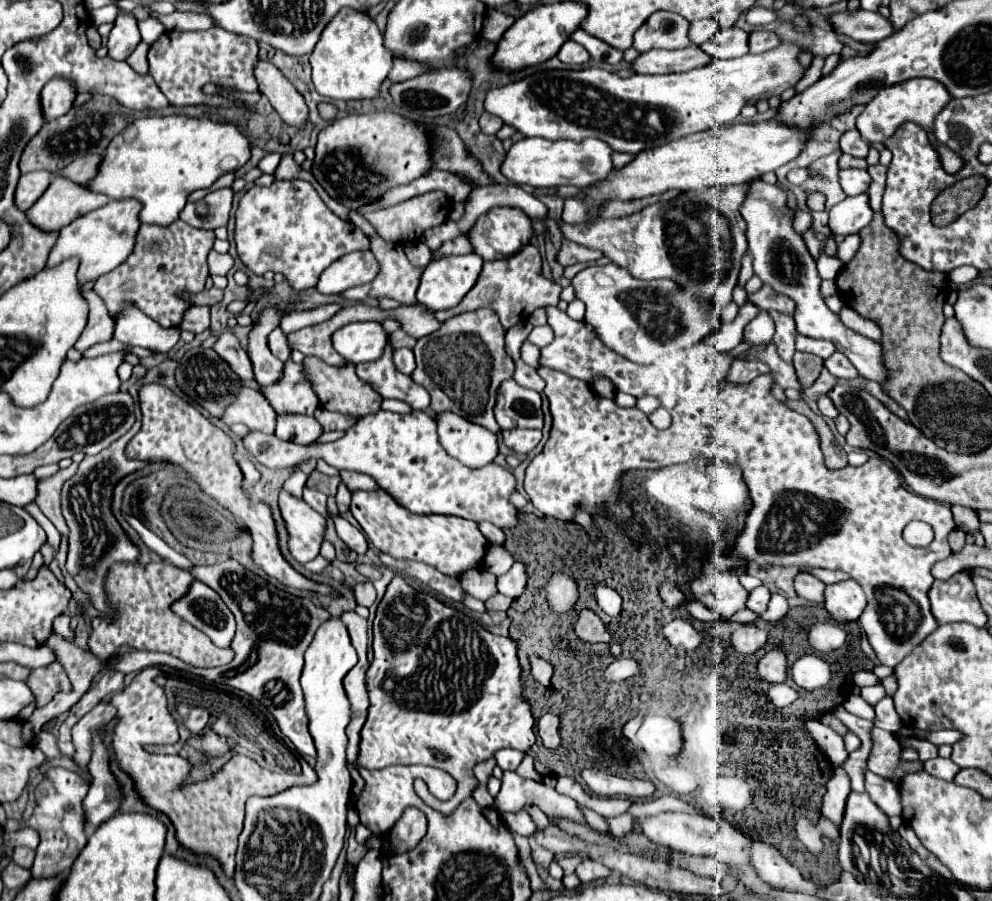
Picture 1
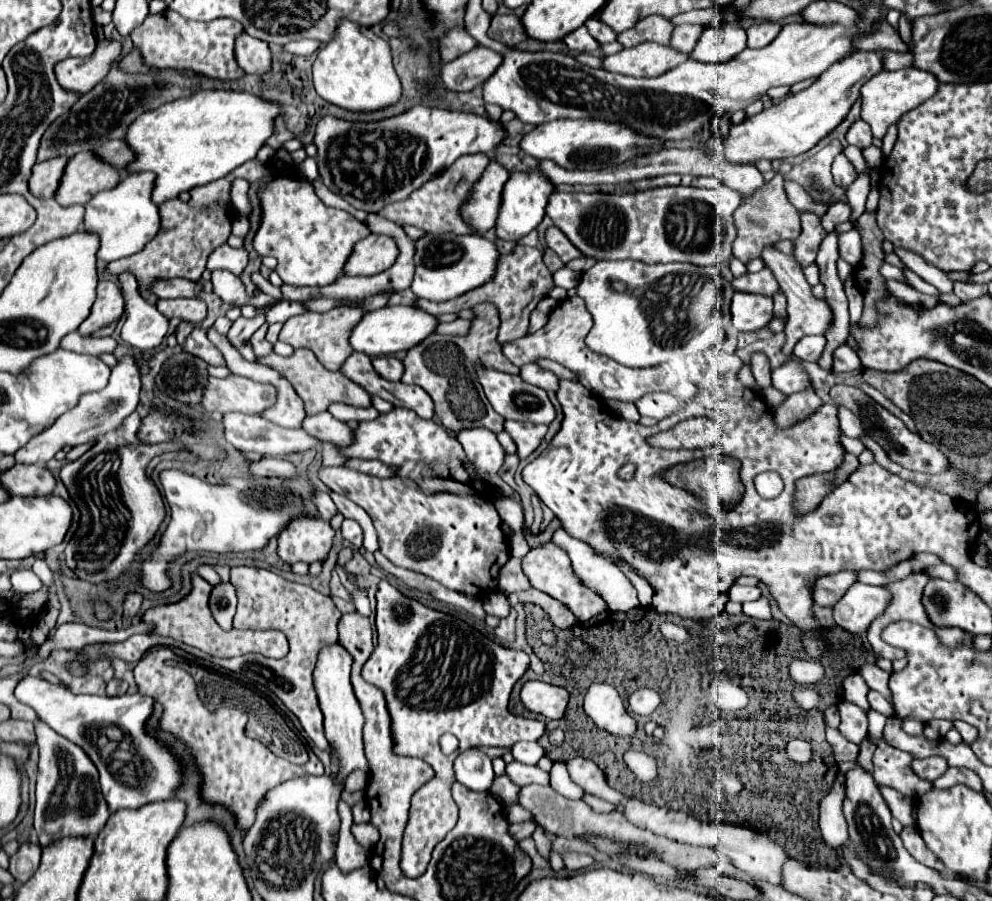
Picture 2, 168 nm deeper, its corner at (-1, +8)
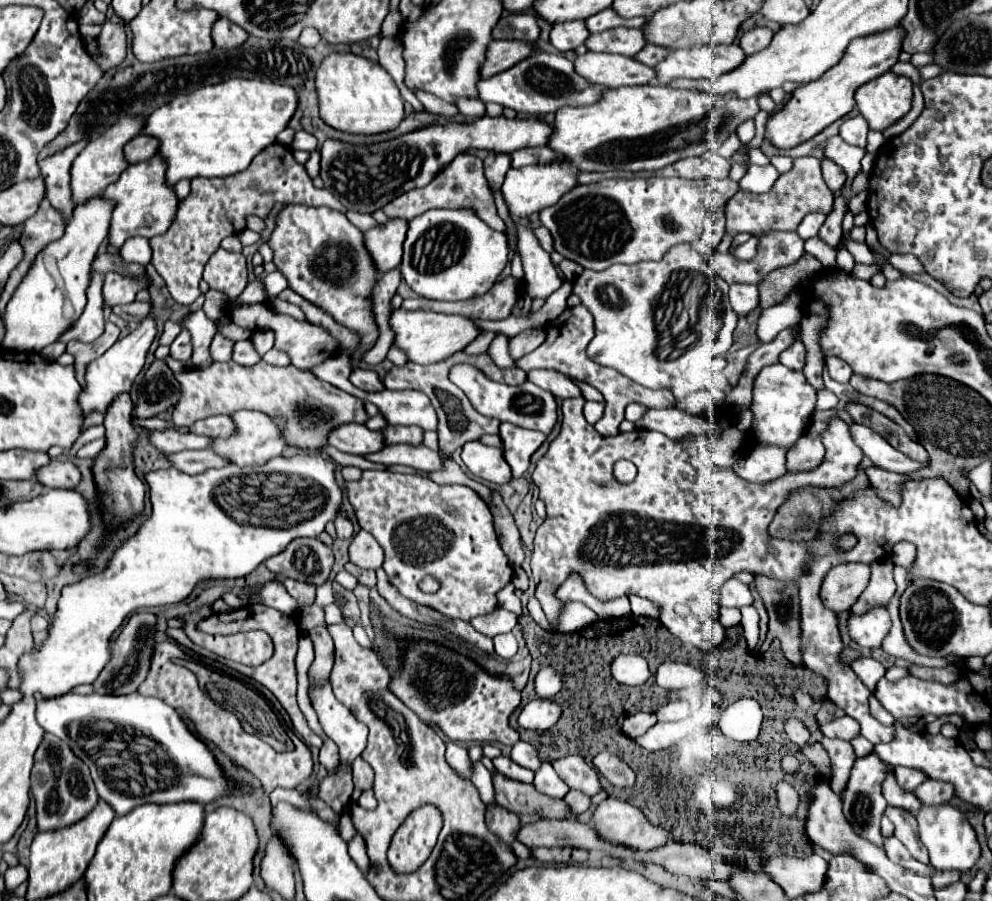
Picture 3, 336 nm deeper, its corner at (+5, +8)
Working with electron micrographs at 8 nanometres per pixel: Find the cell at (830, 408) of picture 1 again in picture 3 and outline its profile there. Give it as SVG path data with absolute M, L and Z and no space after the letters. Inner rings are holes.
M858 423L850 425L854 441L858 443L858 447L864 449L864 455L872 459L872 463L880 469L886 471L896 471L896 473L912 473L918 471L922 467L928 467L928 463L916 463L912 459L908 459L906 455L902 455L896 449L890 449L886 439L882 441L874 431L870 431L868 427L862 427Z

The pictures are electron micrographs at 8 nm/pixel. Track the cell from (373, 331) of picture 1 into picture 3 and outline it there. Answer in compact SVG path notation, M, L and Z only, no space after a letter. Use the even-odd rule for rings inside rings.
M396 309L392 311L390 325L394 327L396 339L394 345L408 353L410 361L420 365L432 365L440 363L448 357L452 357L458 351L464 351L480 333L482 329L464 315L444 315L434 311L404 311Z

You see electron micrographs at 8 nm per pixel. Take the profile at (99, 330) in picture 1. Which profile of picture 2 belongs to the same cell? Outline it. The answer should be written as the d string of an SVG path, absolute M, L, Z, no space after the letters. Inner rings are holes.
M100 281L98 283L98 297L92 305L90 315L86 321L78 327L78 333L82 337L92 337L100 329L112 325L120 319L120 313L124 313L124 301L120 295L120 287L114 281Z

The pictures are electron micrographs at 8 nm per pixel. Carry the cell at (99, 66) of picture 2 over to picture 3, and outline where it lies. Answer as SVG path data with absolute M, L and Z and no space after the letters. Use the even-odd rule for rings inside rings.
M106 21L102 27L102 33L98 37L98 45L102 51L102 57L96 57L96 63L106 71L110 67L116 67L126 57L126 21L110 23Z

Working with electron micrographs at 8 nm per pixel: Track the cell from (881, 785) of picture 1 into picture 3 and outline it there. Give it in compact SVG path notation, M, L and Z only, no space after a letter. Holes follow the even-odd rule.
M888 807L884 811L884 815L894 823L894 827L896 827L894 835L904 843L904 847L910 851L910 855L920 863L928 863L928 851L922 845L922 841L918 839L916 819L908 811L900 811L894 807Z

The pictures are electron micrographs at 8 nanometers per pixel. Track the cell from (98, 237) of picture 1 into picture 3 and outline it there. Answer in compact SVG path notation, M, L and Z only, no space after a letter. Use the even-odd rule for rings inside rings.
M154 155L148 161L130 165L116 183L112 183L104 193L104 197L116 201L110 223L110 243L120 249L128 237L142 235L146 239L154 235L162 235L174 221L180 199L174 193L174 187L166 183L166 159L162 155Z

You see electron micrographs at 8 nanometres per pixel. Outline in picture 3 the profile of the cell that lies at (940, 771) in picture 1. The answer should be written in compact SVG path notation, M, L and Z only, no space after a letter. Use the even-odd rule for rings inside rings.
M896 767L894 775L896 775L896 783L904 791L914 791L914 787L918 787L926 779L926 775L922 775L922 771L914 771L908 767Z

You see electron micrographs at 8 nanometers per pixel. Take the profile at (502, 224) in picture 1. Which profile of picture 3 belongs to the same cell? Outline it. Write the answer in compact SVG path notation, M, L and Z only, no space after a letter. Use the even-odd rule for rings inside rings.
M552 161L544 165L528 165L522 169L510 169L502 183L502 193L508 203L510 215L514 219L524 219L524 217L530 217L532 213L538 213L544 207L558 203L562 195L566 195L578 185L578 173L580 173L578 167L572 165L570 161Z

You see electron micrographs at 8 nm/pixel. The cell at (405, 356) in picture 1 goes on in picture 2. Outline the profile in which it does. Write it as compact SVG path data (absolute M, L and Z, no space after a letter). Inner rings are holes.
M394 355L376 357L372 363L374 363L376 371L380 371L380 375L384 375L386 379L400 381L404 375L404 363L402 363L402 359L396 359Z

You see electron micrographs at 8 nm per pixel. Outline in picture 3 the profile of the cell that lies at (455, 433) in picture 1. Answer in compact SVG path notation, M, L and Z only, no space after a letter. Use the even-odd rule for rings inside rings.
M470 441L462 447L462 461L466 463L472 475L488 483L504 485L512 479L510 465L504 461L502 449L498 447L488 447L478 441Z

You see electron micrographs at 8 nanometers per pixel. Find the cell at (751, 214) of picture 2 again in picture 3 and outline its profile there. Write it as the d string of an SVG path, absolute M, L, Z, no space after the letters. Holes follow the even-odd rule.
M798 157L794 159L794 167L788 173L782 173L772 189L768 193L750 193L750 191L738 191L728 203L726 203L726 231L736 235L736 233L750 233L750 235L760 235L764 229L782 229L782 231L794 231L798 223L804 219L808 213L824 213L828 215L832 211L834 195L822 183L822 173L820 173L820 159L816 157Z

